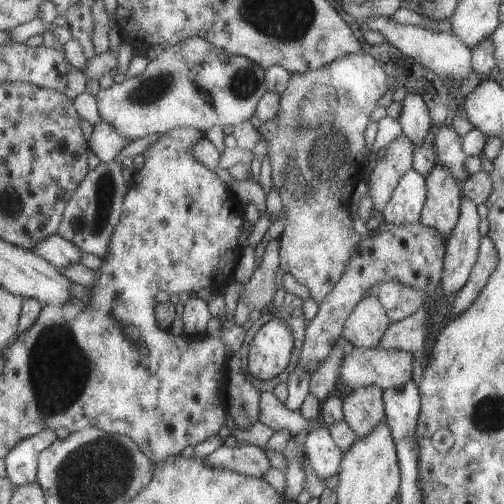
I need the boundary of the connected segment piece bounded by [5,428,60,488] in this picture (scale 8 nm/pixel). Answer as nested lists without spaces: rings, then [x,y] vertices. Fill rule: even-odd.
[[[47,428],[36,436],[23,440],[10,455],[7,456],[6,465],[8,476],[16,488],[34,484],[39,480],[41,456],[50,448],[60,436],[53,428]]]

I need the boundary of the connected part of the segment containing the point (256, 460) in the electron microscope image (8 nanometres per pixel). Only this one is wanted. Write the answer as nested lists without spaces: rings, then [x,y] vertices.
[[[222,445],[203,460],[216,468],[228,468],[259,479],[264,479],[266,472],[272,468],[266,451],[255,446],[236,448]]]

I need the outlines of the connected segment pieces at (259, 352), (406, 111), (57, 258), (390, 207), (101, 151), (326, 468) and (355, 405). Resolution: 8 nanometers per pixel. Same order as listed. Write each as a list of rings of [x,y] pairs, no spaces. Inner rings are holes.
[[[274,318],[254,335],[245,369],[251,377],[266,382],[278,376],[290,364],[294,334],[287,321]]]
[[[413,89],[408,91],[403,100],[398,120],[403,133],[410,137],[412,141],[415,141],[416,144],[421,144],[426,134],[432,130],[433,124],[428,106],[420,96],[420,92]]]
[[[60,233],[50,236],[50,238],[40,242],[34,252],[38,256],[47,258],[59,269],[70,268],[72,264],[78,264],[84,256],[84,251],[80,250],[74,242],[60,236]]]
[[[414,169],[408,170],[402,175],[384,206],[384,221],[396,225],[418,222],[426,196],[425,177]]]
[[[102,120],[94,126],[89,144],[91,151],[101,162],[111,163],[113,160],[120,158],[120,152],[129,142],[124,138],[124,134],[120,134],[110,122]]]
[[[321,423],[310,432],[304,442],[304,447],[308,466],[312,468],[312,472],[316,472],[318,478],[325,481],[330,476],[338,474],[343,450],[336,446],[328,426]]]
[[[364,386],[343,398],[344,418],[357,438],[370,435],[386,419],[384,394],[378,386]]]

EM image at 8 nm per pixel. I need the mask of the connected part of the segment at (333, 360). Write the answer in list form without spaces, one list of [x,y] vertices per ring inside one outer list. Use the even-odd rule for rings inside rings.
[[[340,336],[335,347],[332,348],[331,355],[312,372],[309,380],[310,393],[314,394],[321,402],[336,391],[338,372],[344,362],[343,358],[346,358],[353,348],[352,343]]]

